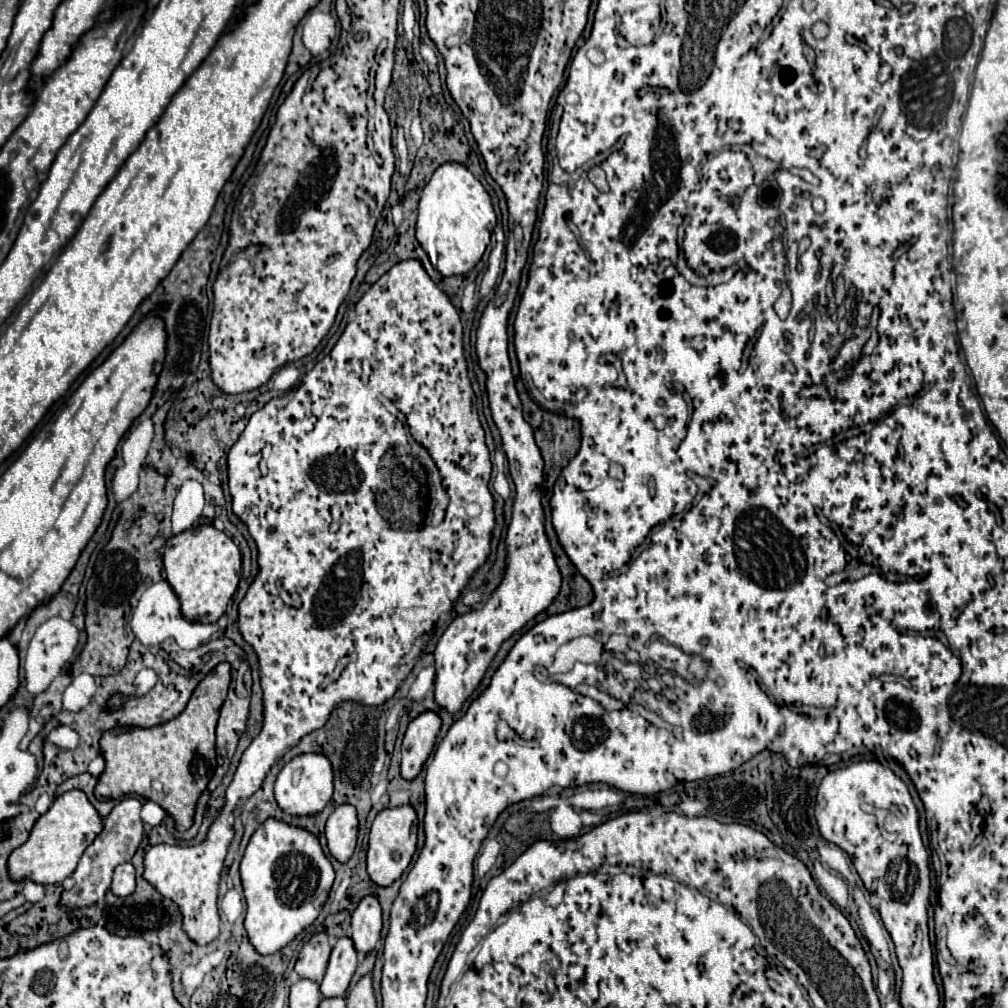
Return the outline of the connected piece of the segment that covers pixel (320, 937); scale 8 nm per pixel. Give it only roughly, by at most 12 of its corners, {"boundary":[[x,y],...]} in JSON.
{"boundary":[[325,932],[301,948],[295,962],[299,978],[321,982],[331,946]]}

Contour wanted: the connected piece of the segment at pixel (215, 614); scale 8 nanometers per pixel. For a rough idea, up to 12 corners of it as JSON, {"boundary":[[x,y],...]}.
{"boundary":[[203,524],[167,540],[183,618],[211,624],[237,590],[241,552]]}

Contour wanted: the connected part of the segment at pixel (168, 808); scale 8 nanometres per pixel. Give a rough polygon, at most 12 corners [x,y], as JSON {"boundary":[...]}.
{"boundary":[[231,666],[153,728],[107,730],[95,798],[139,794],[185,832],[217,766]]}

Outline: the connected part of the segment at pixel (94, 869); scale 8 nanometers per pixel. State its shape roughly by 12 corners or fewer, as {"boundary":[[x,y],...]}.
{"boundary":[[125,798],[87,846],[59,906],[91,906],[141,846],[141,802]]}

